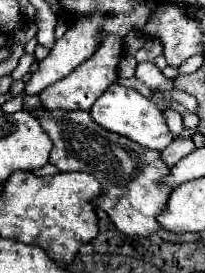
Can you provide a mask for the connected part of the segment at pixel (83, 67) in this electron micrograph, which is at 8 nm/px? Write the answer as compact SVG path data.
M107 35L103 37L103 45L97 49L97 53L75 67L63 80L54 83L50 88L46 88L40 94L41 105L47 109L63 109L63 111L87 111L91 105L97 101L97 97L117 79L118 64L123 55L123 43L119 37Z

